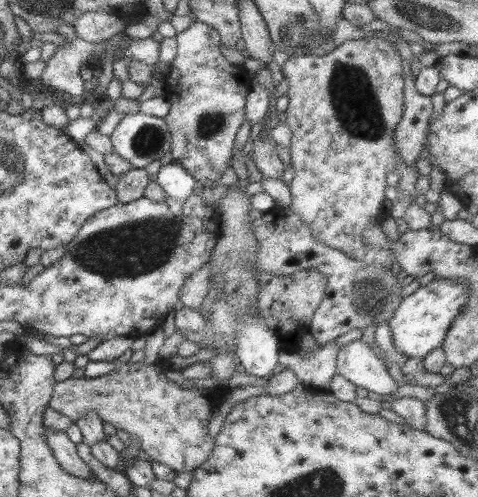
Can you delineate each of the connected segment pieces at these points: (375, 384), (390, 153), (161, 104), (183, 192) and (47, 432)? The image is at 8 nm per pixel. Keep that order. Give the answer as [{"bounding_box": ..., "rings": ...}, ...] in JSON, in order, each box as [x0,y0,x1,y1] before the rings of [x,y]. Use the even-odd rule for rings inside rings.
[{"bounding_box":[335,339,399,399],"rings":[[[361,339],[339,347],[335,364],[337,375],[381,398],[388,399],[398,388],[399,384],[387,373],[383,361]]]},{"bounding_box":[282,32,403,270],"rings":[[[375,32],[377,35],[367,37],[359,40],[345,40],[342,44],[337,44],[336,48],[333,48],[331,52],[325,52],[324,56],[314,55],[299,55],[290,56],[289,59],[282,66],[282,76],[287,80],[289,85],[286,91],[288,105],[285,114],[284,123],[289,127],[291,131],[291,146],[289,146],[289,154],[291,162],[289,164],[290,170],[288,172],[287,182],[288,188],[291,194],[291,204],[289,204],[289,212],[295,214],[303,221],[303,225],[307,225],[311,236],[319,242],[322,242],[325,246],[339,250],[352,259],[363,262],[365,266],[375,266],[375,268],[381,268],[381,270],[387,270],[393,264],[394,252],[390,249],[384,250],[381,248],[371,248],[369,245],[365,245],[363,241],[363,230],[369,226],[369,224],[381,223],[381,220],[385,218],[385,214],[381,214],[381,202],[384,200],[385,188],[388,187],[385,180],[387,174],[393,172],[393,166],[395,166],[395,148],[393,146],[394,140],[394,128],[401,118],[401,112],[403,108],[403,72],[400,64],[401,55],[399,47],[394,43],[390,43],[386,40],[386,33],[391,32]]]},{"bounding_box":[108,95,171,169],"rings":[[[163,95],[138,103],[138,106],[138,111],[123,114],[123,117],[108,137],[113,147],[113,153],[123,158],[123,160],[127,160],[133,168],[143,169],[149,162],[159,160],[165,152],[171,150],[171,134],[167,124],[162,119],[168,113],[170,106]]]},{"bounding_box":[154,160,198,201],"rings":[[[173,160],[161,165],[154,177],[165,196],[175,201],[185,201],[185,198],[198,187],[197,181]]]},{"bounding_box":[43,427,95,481],"rings":[[[43,427],[43,430],[46,446],[50,449],[58,466],[69,475],[93,481],[95,476],[78,458],[76,445],[69,441],[69,438],[63,432],[56,432],[45,427]]]}]

